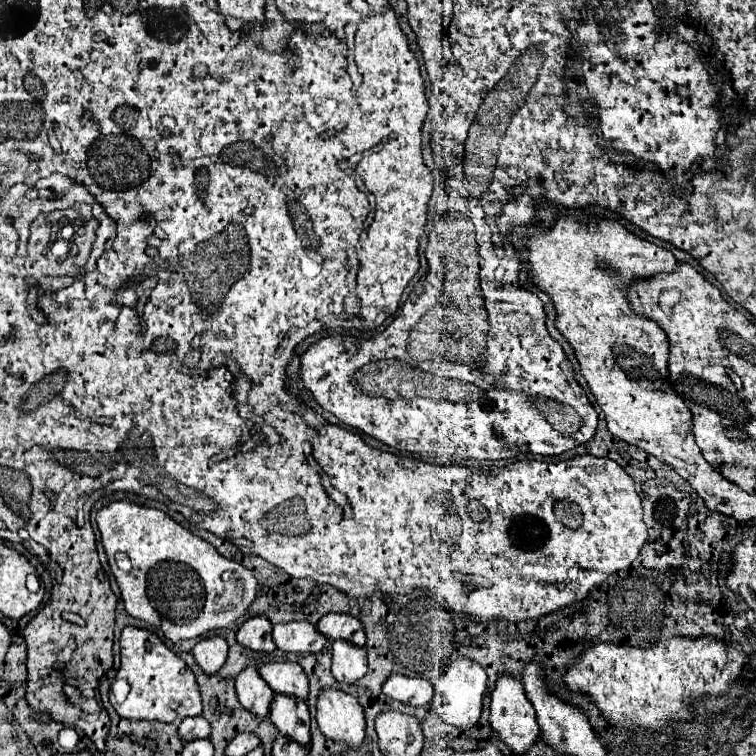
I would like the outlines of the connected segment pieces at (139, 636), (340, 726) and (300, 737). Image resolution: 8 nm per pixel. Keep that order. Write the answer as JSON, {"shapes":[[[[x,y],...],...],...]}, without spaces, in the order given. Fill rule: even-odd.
{"shapes":[[[[125,627],[119,643],[121,643],[121,667],[117,671],[117,677],[127,679],[131,687],[129,697],[121,705],[113,701],[113,707],[119,713],[119,717],[133,721],[173,723],[175,719],[201,715],[201,695],[193,671],[185,665],[183,659],[179,659],[171,649],[167,649],[157,635],[153,635],[147,629]],[[147,641],[153,643],[155,647],[153,651],[145,649]]],[[[337,689],[321,691],[317,703],[317,725],[327,739],[341,741],[353,749],[361,747],[365,739],[363,707],[355,697]]],[[[277,697],[273,701],[273,709],[269,715],[271,723],[275,725],[277,733],[303,745],[311,745],[309,735],[309,709],[303,701],[293,701],[293,697]]]]}

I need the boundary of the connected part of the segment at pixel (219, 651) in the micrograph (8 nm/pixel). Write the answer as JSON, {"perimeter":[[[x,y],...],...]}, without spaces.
{"perimeter":[[[223,637],[201,639],[193,649],[193,657],[195,657],[197,665],[203,669],[203,673],[213,675],[225,665],[227,641]]]}

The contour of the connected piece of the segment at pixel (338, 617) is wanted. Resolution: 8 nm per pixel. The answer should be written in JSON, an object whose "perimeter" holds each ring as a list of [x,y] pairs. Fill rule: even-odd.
{"perimeter":[[[329,613],[329,615],[321,617],[321,621],[317,623],[317,631],[323,633],[331,641],[345,639],[351,645],[357,645],[357,647],[363,647],[365,645],[363,625],[355,617],[351,617],[351,615]]]}

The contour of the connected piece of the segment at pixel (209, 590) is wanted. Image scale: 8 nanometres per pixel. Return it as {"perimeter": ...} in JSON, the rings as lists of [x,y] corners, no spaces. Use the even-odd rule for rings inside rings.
{"perimeter":[[[115,501],[97,513],[97,527],[111,571],[119,583],[125,611],[159,627],[173,643],[199,639],[229,627],[255,601],[257,579],[249,569],[221,557],[213,545],[183,529],[163,511]],[[117,553],[125,553],[131,559],[131,573],[123,573],[113,565]]]}

